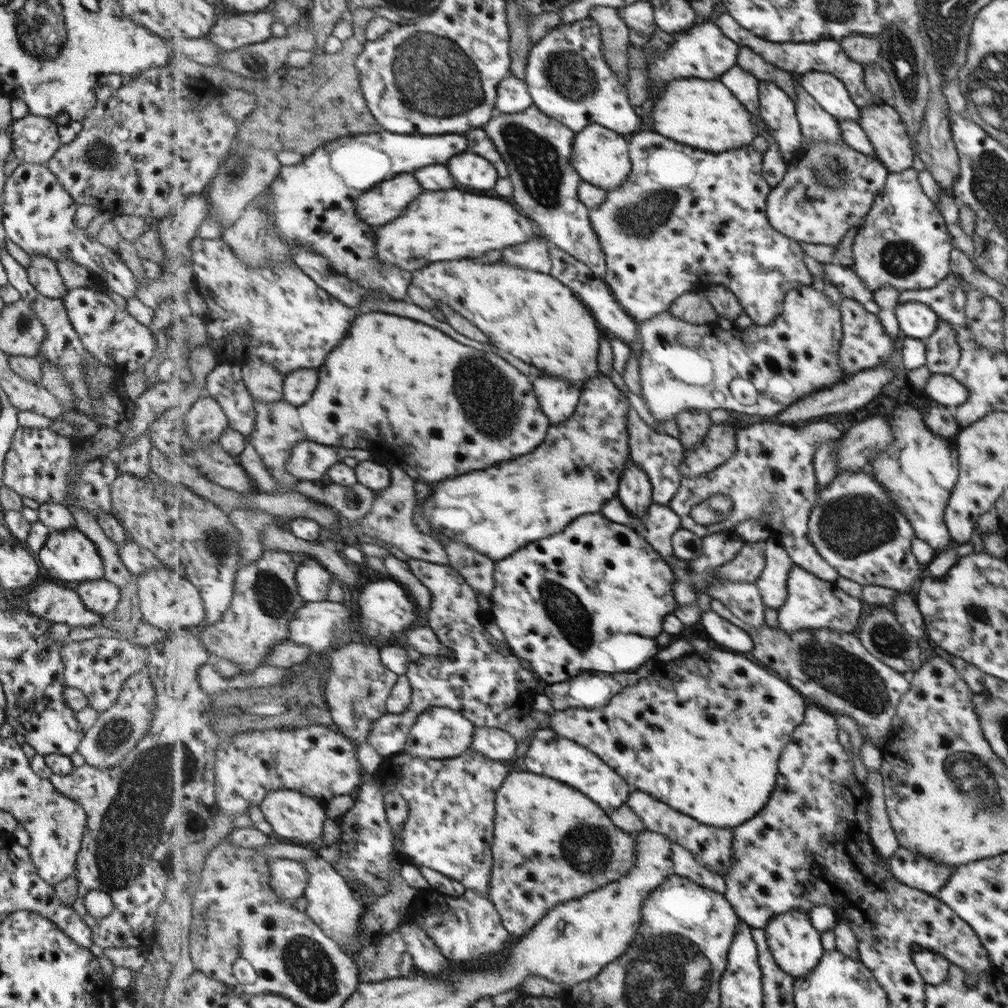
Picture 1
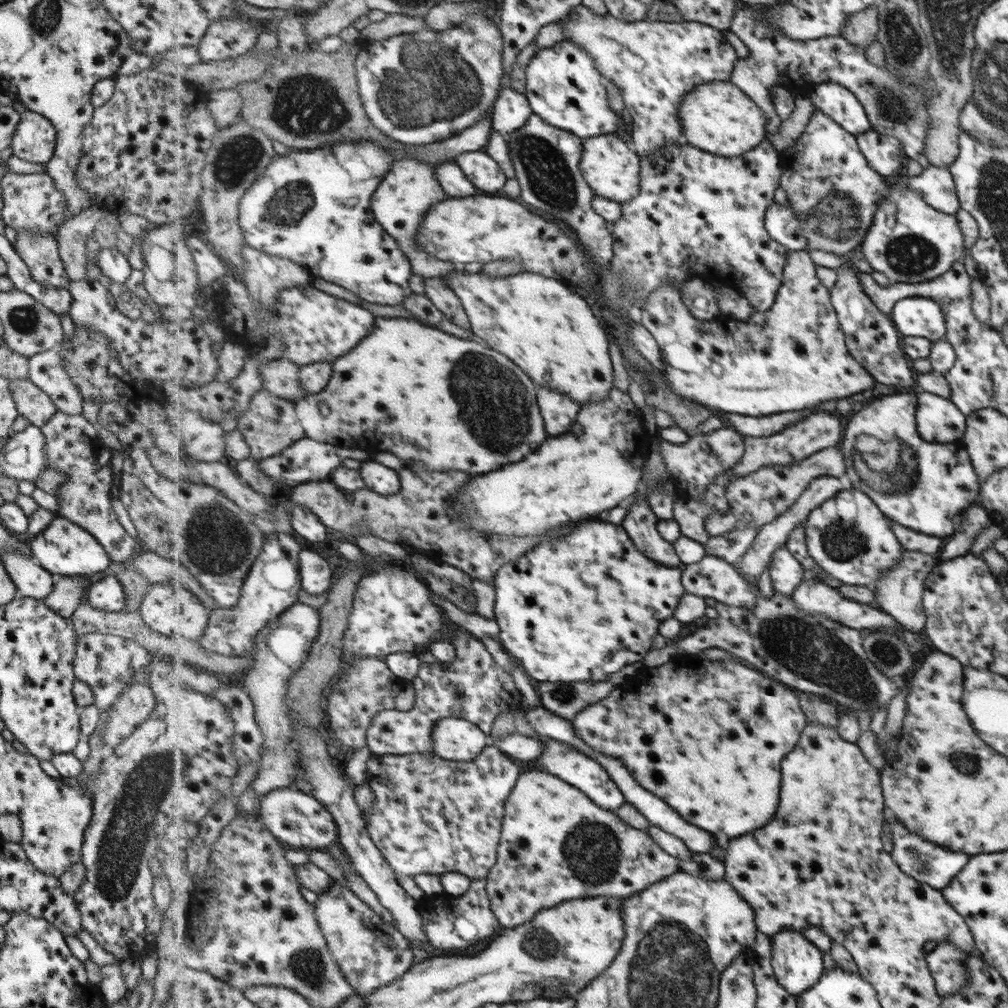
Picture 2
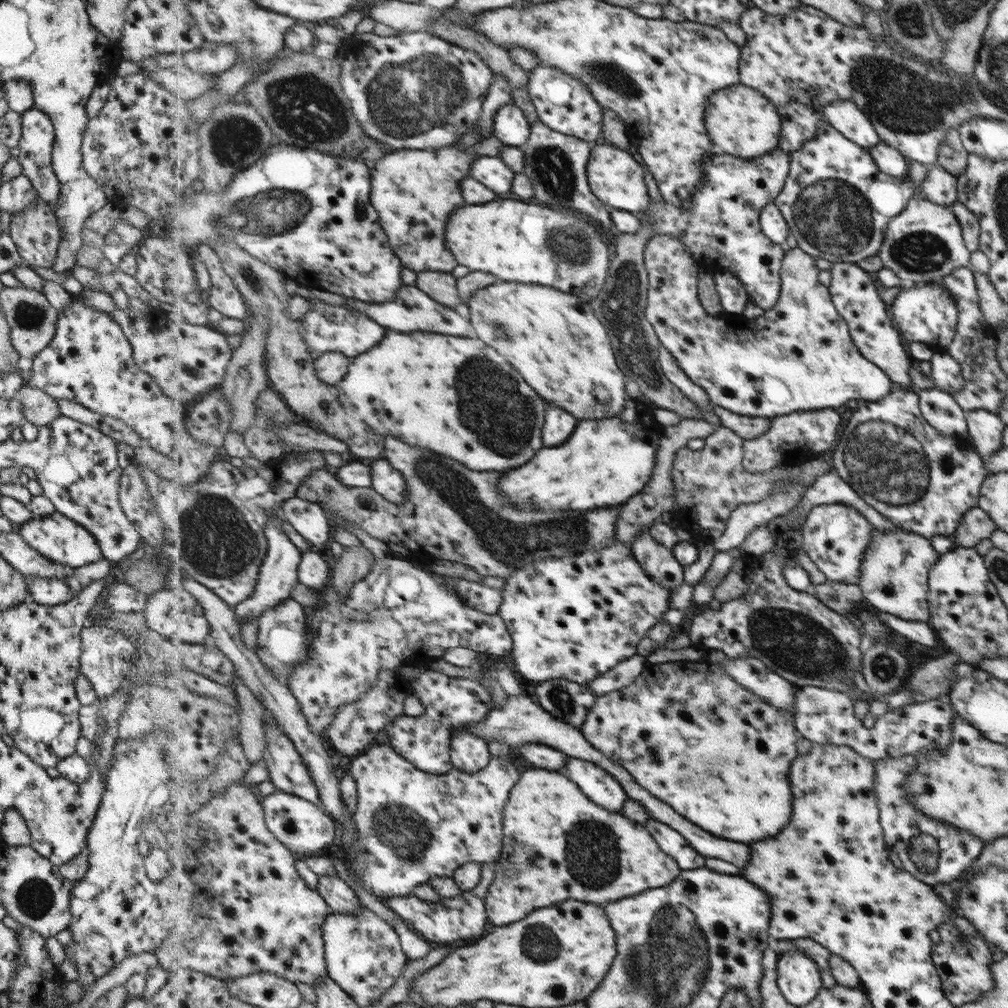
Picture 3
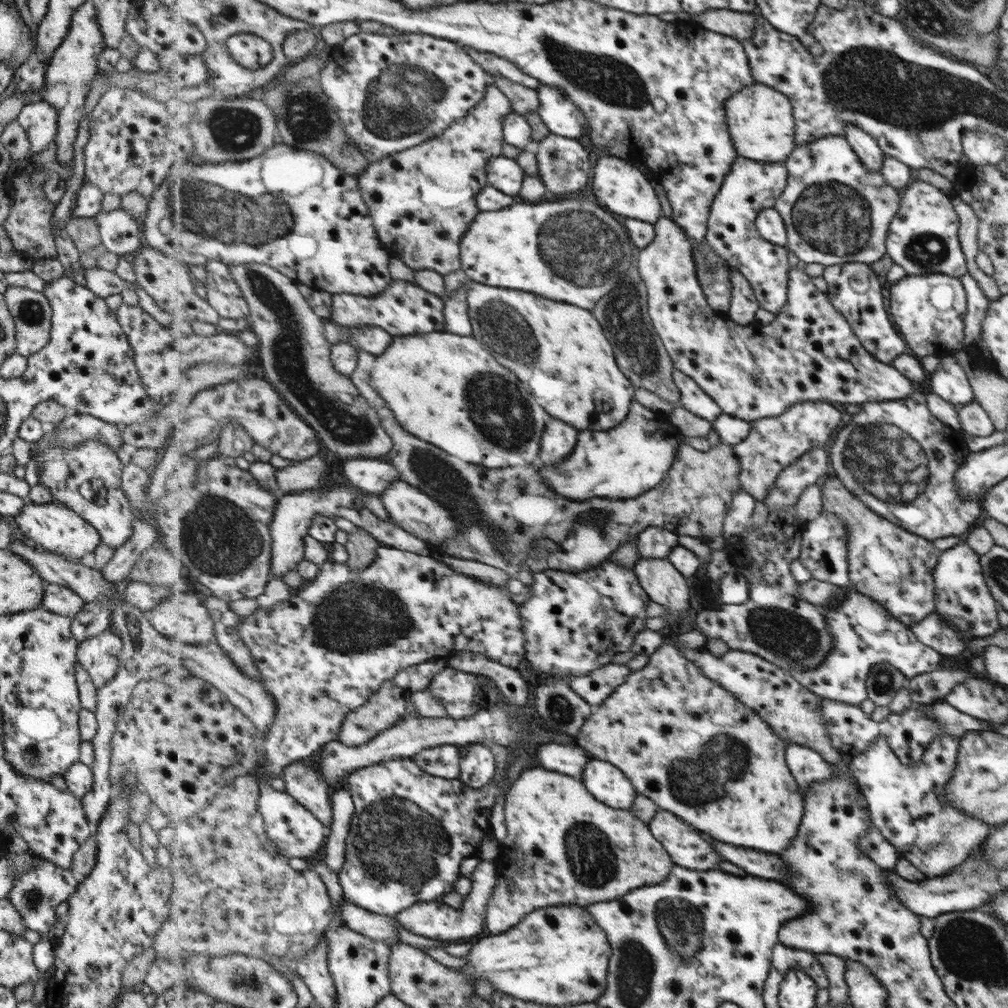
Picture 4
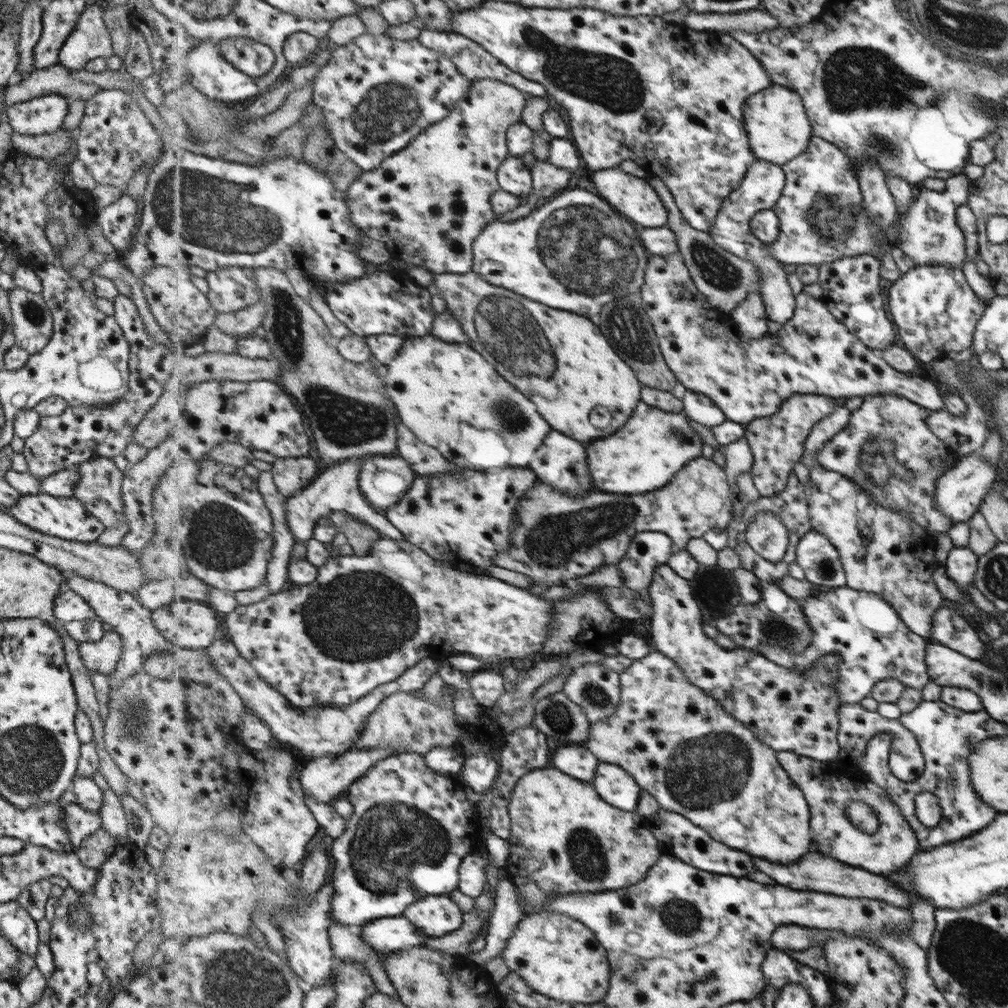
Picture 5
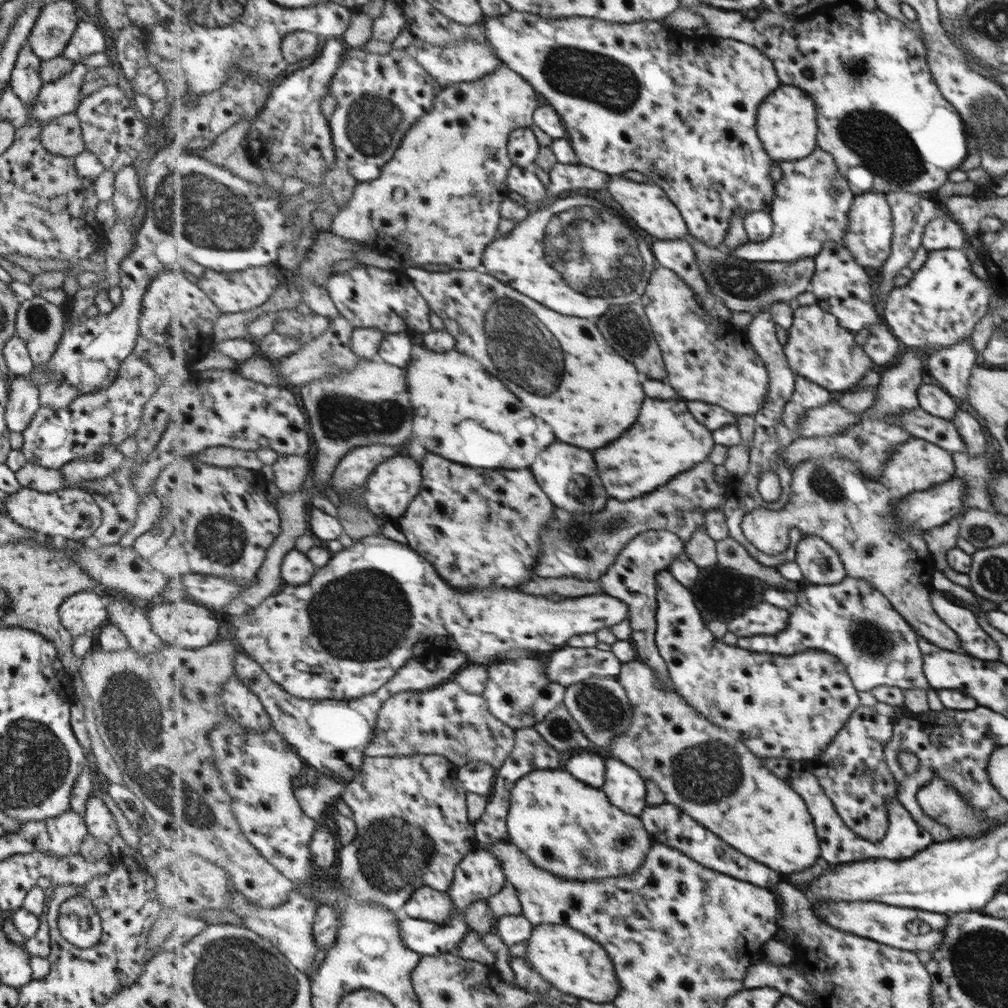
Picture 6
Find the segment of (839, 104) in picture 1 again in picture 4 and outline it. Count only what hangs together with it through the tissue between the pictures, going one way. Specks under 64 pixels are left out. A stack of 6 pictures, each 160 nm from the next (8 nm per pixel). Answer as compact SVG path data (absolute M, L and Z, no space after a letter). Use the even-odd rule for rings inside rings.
M846 124L844 136L847 144L857 155L859 163L870 172L878 172L883 162L883 154L876 140L869 136L867 132L863 132L860 128Z

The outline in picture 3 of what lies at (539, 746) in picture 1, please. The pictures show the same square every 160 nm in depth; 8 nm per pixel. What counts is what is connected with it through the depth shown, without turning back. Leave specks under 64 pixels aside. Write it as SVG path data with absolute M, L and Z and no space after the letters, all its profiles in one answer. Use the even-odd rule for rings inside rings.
M570 757L563 772L569 774L571 780L577 780L579 788L591 800L597 800L597 804L610 811L621 812L630 799L624 786L608 770L594 762Z

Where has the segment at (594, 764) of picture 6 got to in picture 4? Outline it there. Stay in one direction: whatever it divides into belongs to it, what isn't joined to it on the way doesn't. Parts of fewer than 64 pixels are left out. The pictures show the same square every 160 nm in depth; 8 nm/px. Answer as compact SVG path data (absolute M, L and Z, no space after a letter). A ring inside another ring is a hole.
M553 742L539 745L535 758L543 768L565 772L569 776L581 776L588 762L593 759L591 754L579 745Z

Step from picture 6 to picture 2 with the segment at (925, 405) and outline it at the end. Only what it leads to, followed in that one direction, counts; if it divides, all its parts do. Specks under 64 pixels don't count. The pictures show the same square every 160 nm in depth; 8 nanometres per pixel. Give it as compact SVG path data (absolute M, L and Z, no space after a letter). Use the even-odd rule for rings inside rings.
M801 249L798 251L791 251L788 254L787 262L784 266L784 279L780 286L780 291L776 299L776 304L769 311L755 312L755 315L746 321L741 321L741 330L733 332L725 327L725 324L706 321L696 317L690 308L683 302L682 287L676 285L673 281L665 281L655 292L653 296L646 303L643 311L639 312L639 322L651 331L651 334L657 339L664 356L664 365L666 370L663 374L666 376L668 385L683 398L689 399L691 402L709 406L709 408L716 408L723 412L734 412L735 414L742 414L745 416L769 416L772 414L779 414L782 412L793 412L795 410L809 410L815 408L824 402L830 400L844 400L852 394L858 392L869 392L875 384L875 378L866 371L866 368L856 361L848 352L844 343L844 336L839 330L837 311L832 302L832 294L830 288L824 285L824 282L818 277L817 268L815 268L814 258L810 255L809 250Z

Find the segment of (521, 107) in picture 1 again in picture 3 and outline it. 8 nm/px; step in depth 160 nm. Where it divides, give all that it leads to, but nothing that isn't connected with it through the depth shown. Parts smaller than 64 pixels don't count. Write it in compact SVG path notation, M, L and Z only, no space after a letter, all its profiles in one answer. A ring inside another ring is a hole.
M515 102L502 106L495 114L494 136L503 145L524 146L532 136L532 122L525 116L525 111Z

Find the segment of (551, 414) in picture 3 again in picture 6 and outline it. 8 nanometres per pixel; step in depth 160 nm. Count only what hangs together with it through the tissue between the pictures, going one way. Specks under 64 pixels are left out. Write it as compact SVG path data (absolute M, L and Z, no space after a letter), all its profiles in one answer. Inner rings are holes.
M555 442L541 452L530 469L534 472L541 488L547 493L555 506L571 513L597 513L605 509L609 500L607 490L599 478L595 458L589 450L569 446L565 442Z

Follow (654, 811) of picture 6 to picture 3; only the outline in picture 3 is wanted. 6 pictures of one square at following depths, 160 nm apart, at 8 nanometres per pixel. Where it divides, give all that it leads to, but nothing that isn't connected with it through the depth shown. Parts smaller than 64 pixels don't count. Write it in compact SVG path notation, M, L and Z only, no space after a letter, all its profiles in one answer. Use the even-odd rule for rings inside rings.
M653 818L645 824L648 831L656 837L660 847L678 862L682 870L706 867L706 858L696 848L693 848L678 830Z

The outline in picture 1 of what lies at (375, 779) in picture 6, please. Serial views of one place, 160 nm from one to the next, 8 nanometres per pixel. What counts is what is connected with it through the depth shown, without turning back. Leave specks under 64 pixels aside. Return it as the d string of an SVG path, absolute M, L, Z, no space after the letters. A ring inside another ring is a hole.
M470 749L464 755L449 759L426 759L401 752L382 762L381 781L396 790L409 803L407 822L398 832L402 855L418 866L433 868L449 878L459 880L467 889L483 893L490 899L492 868L495 856L492 848L496 836L496 796L511 773L506 762L493 760Z

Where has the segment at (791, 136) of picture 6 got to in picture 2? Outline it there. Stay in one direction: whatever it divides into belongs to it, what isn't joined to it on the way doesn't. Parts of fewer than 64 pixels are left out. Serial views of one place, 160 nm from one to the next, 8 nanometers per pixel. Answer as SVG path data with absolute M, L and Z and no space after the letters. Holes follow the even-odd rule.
M713 81L696 87L682 102L680 123L683 142L717 156L745 155L769 135L766 112L730 81Z

